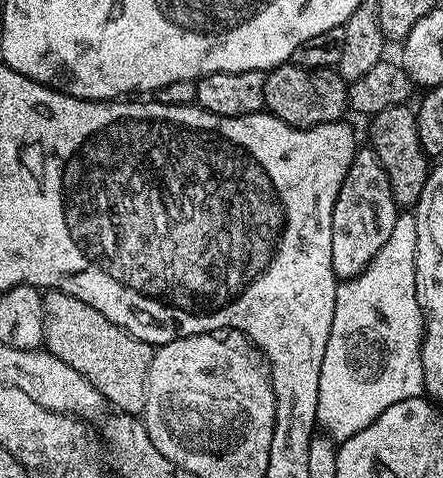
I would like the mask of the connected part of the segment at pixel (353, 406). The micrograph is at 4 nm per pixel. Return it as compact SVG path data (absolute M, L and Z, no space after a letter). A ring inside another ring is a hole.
M402 212L398 215L396 226L393 227L392 235L388 238L388 242L384 242L384 246L380 246L380 254L376 254L376 258L372 258L372 262L360 275L354 276L350 280L343 280L338 285L336 290L336 310L332 314L332 332L328 334L328 346L324 350L324 362L320 366L320 402L318 403L318 428L335 442L352 438L352 434L360 434L360 430L364 430L364 426L376 422L376 418L380 418L380 414L384 414L384 410L388 410L388 406L392 406L396 402L404 402L408 398L422 396L426 391L424 386L424 366L422 365L424 313L416 294L415 256L415 218L413 213Z

